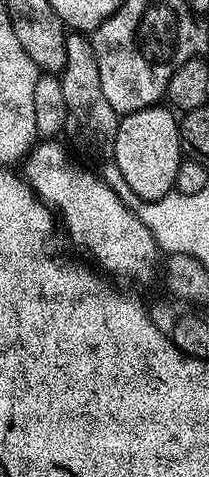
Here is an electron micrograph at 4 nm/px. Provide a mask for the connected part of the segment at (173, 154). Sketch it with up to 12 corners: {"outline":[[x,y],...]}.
{"outline":[[167,105],[120,118],[112,158],[135,197],[173,193],[180,123]]}

